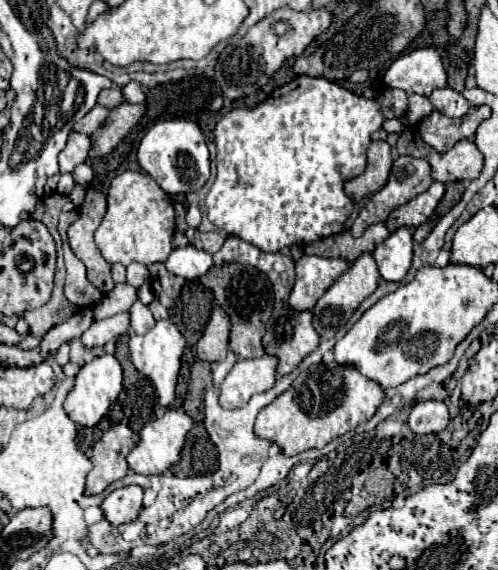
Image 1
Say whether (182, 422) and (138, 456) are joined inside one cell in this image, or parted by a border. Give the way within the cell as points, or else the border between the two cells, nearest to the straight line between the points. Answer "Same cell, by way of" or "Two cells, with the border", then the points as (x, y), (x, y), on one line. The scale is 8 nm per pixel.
Same cell, by way of (163, 441)

